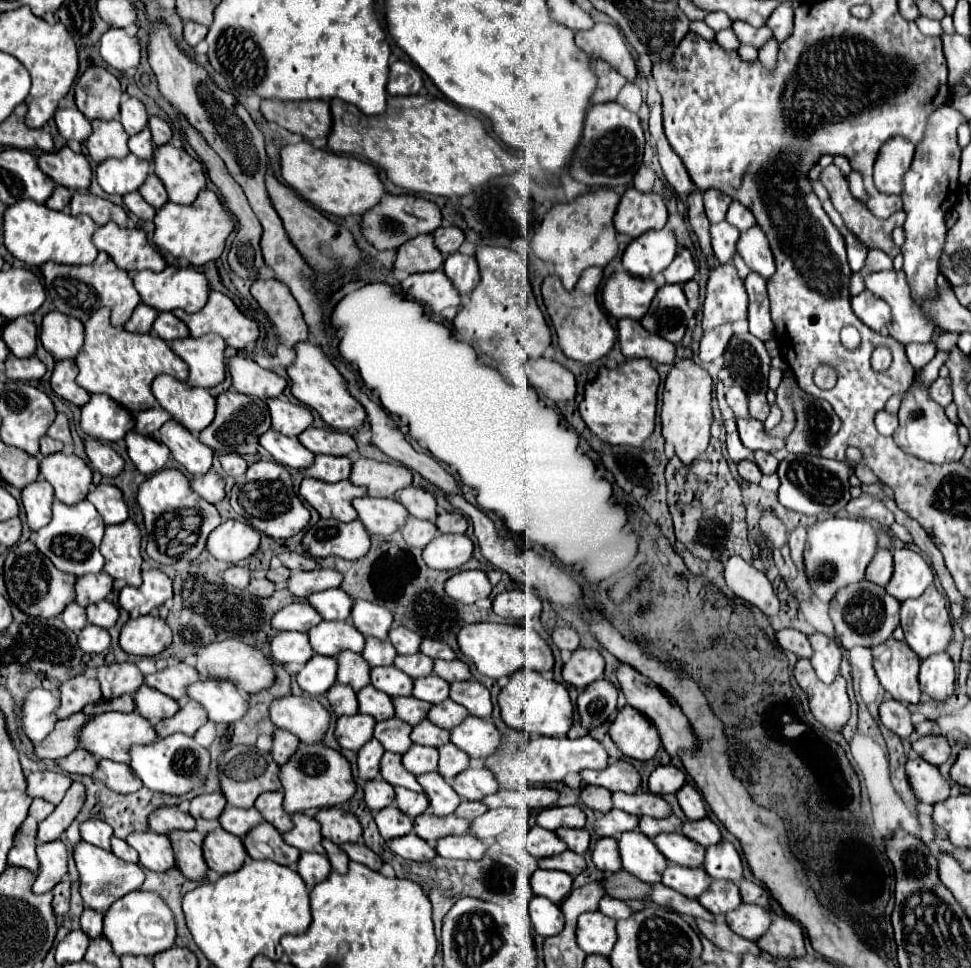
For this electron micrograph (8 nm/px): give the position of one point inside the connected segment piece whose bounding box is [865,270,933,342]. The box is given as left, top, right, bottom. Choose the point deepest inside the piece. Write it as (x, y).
(907, 324)

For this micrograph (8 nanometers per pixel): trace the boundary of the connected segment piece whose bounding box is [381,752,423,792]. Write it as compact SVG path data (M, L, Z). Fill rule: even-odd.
M393 752L383 754L383 758L381 758L381 776L391 786L403 786L403 788L409 788L409 790L415 790L415 792L423 792L417 778L403 768L399 754L393 754Z

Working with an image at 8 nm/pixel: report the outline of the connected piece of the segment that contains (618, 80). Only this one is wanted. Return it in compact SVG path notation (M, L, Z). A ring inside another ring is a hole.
M595 60L593 62L593 70L599 78L599 84L597 84L597 90L595 94L591 96L591 102L593 104L599 104L599 102L609 102L609 100L615 100L619 90L625 86L625 78L621 78L621 74L617 74L617 70L613 70L609 64L605 64L603 60Z

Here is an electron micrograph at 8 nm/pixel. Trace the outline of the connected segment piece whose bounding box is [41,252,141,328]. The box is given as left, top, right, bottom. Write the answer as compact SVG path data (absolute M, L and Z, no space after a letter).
M99 252L95 262L87 266L63 266L55 262L45 262L41 266L41 272L43 272L45 290L51 296L55 308L59 312L79 318L81 322L87 322L95 310L107 306L111 308L113 326L123 328L125 322L131 318L135 306L141 302L137 290L133 288L131 276L125 270L119 270L105 252Z

